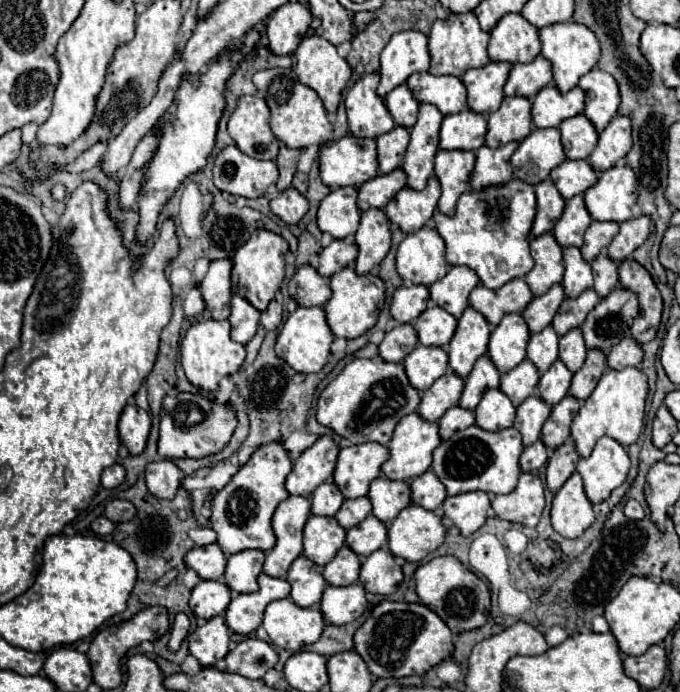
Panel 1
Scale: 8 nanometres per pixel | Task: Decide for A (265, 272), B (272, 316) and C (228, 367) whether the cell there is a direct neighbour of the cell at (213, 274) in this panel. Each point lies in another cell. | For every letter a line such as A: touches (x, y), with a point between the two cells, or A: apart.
A: touches (231, 278)
B: apart
C: touches (216, 319)

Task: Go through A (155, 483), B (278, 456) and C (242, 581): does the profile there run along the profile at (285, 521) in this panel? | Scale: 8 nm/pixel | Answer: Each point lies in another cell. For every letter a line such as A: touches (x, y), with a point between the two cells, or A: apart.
A: apart
B: touches (271, 524)
C: touches (263, 562)

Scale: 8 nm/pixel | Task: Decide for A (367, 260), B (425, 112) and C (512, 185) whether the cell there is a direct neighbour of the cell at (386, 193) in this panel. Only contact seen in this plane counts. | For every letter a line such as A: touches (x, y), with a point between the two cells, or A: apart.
A: touches (372, 207)
B: touches (406, 174)
C: apart

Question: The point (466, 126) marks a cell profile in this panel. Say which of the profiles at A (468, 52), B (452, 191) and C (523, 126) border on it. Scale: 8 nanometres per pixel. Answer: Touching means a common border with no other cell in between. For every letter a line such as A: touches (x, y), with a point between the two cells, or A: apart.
A: apart
B: touches (457, 148)
C: touches (486, 129)

